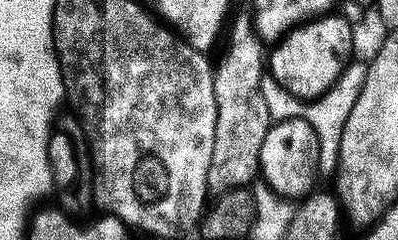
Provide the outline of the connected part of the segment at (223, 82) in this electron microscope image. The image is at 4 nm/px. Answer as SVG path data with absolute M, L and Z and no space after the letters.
M248 23L237 24L233 28L233 41L225 52L221 66L216 67L214 86L217 92L218 117L215 118L214 152L211 154L210 170L207 171L206 186L213 194L229 192L233 188L243 188L254 183L261 166L261 151L263 138L267 138L270 125L265 123L267 105L261 104L260 82L262 76L257 73L257 47L262 44L258 40L245 40L245 34L250 30Z

